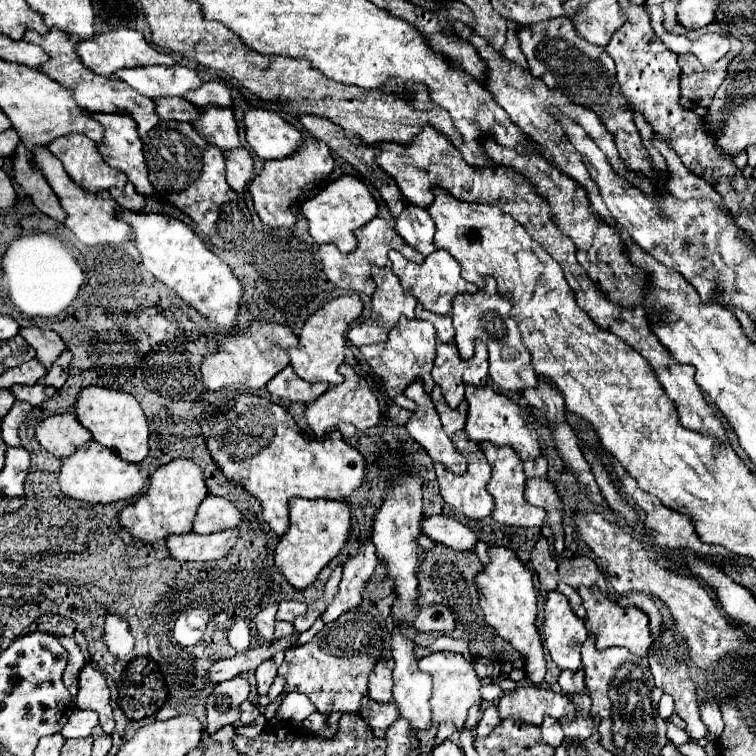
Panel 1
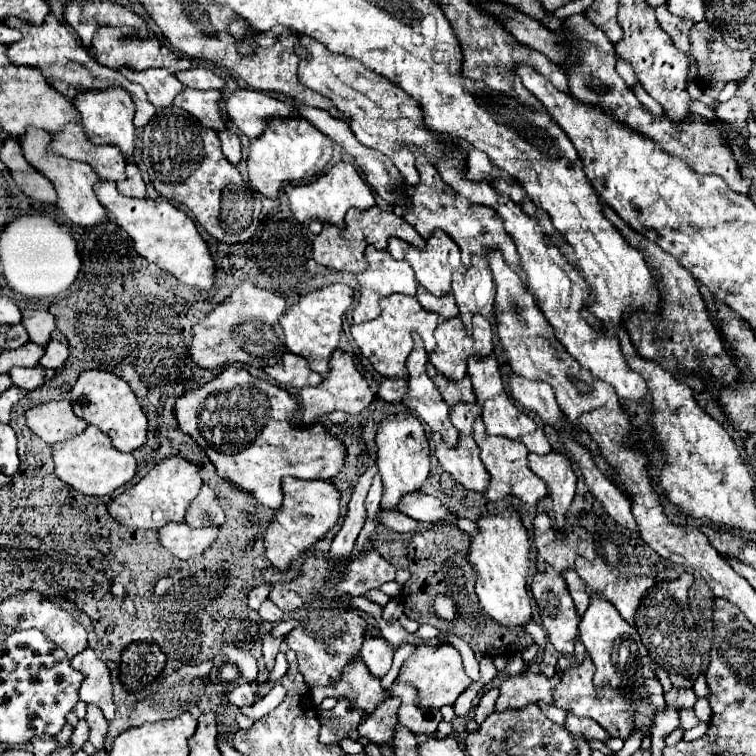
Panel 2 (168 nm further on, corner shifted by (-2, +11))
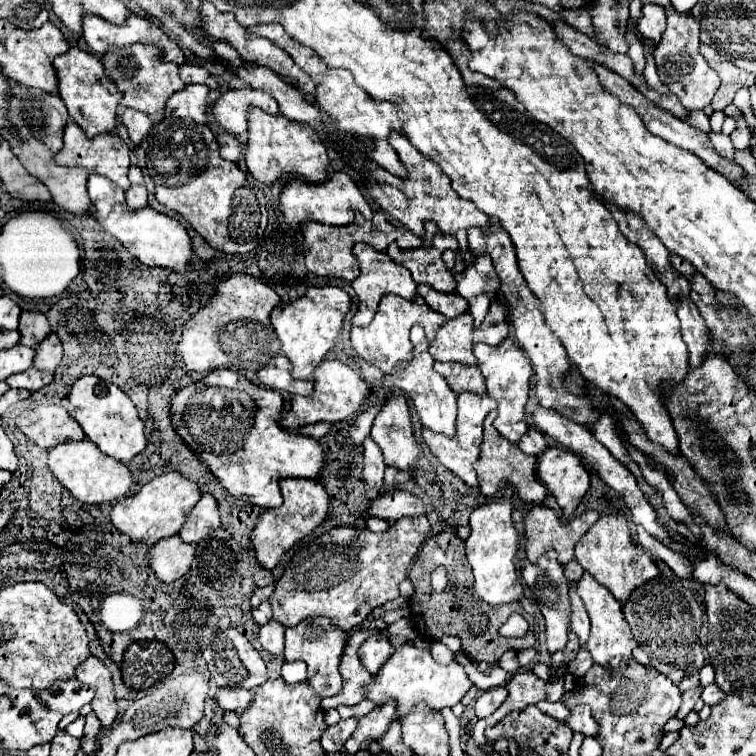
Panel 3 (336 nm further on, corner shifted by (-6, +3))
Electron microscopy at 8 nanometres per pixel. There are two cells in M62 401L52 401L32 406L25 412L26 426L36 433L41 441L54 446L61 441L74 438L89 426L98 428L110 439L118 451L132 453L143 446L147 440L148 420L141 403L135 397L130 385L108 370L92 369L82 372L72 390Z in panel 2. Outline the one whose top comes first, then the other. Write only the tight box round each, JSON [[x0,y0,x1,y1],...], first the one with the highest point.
[[67,369,148,453],[25,397,89,446]]

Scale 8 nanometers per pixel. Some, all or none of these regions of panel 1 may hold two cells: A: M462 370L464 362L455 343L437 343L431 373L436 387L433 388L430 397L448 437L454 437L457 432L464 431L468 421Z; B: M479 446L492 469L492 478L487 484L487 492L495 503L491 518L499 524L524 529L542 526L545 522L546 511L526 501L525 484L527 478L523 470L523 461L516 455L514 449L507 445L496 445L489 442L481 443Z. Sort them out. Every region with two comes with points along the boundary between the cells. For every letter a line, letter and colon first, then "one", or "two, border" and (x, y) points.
A: two, border (436, 385), (443, 395), (445, 402), (450, 407), (454, 408), (464, 401)
B: one

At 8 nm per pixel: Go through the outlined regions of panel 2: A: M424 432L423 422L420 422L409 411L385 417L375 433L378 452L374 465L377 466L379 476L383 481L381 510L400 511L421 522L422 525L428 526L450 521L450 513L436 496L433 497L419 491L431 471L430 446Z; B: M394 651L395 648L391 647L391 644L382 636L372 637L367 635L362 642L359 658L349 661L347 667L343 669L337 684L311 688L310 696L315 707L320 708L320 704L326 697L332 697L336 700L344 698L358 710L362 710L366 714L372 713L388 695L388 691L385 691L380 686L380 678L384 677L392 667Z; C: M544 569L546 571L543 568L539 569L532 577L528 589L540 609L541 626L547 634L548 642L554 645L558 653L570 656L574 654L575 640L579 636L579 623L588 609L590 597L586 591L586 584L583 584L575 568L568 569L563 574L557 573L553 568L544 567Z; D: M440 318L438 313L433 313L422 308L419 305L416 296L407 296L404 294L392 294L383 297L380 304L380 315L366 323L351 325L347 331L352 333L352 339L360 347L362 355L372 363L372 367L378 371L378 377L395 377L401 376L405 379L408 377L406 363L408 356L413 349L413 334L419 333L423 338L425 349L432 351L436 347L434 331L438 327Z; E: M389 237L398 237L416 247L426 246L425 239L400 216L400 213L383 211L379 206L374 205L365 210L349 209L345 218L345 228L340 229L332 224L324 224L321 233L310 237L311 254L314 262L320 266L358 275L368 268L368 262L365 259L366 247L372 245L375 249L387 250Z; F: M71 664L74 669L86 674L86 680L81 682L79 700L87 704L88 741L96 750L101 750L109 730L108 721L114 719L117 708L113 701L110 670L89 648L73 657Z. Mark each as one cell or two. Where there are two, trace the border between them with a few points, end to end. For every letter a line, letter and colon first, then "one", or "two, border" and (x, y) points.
A: two, border (418, 491), (407, 492), (397, 503), (397, 509)
B: two, border (360, 657), (360, 660), (368, 670), (379, 679)
C: two, border (563, 574), (567, 591), (580, 618)
D: one
E: one
F: two, border (87, 704), (96, 705), (108, 720)

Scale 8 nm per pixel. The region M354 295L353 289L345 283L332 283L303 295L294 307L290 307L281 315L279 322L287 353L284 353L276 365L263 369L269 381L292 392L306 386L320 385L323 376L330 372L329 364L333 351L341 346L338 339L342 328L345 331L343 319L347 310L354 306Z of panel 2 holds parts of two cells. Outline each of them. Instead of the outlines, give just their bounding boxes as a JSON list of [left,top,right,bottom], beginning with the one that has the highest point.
[[279,283,354,376],[263,352,323,392]]

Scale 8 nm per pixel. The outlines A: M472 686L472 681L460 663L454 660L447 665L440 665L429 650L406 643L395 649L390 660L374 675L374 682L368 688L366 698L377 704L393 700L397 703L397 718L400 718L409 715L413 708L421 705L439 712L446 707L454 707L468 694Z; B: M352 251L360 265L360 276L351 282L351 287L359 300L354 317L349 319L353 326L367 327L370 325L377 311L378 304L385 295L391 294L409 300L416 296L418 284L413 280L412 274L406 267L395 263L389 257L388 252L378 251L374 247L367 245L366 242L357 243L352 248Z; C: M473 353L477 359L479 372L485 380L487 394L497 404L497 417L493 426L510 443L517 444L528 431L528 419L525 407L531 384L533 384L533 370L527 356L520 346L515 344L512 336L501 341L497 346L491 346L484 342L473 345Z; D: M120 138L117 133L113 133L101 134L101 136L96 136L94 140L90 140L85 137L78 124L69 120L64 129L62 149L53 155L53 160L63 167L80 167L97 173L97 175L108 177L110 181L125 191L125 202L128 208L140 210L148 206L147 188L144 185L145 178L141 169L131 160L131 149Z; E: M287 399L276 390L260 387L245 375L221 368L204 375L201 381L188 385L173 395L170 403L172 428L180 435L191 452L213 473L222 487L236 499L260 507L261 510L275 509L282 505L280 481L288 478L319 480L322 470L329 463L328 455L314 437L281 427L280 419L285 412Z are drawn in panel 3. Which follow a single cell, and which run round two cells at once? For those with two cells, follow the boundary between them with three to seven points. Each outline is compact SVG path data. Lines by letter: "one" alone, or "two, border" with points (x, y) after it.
A: one
B: one
C: one
D: two, border (133, 164), (128, 170), (130, 185), (125, 191)
E: one

